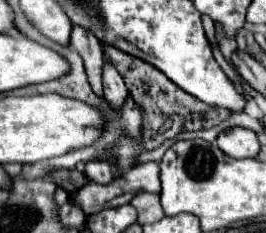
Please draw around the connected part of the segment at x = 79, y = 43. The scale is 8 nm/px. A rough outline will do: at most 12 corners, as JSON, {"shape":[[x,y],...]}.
{"shape":[[72,28],[92,90],[102,96],[102,50],[86,28]]}

